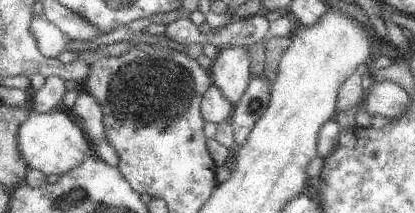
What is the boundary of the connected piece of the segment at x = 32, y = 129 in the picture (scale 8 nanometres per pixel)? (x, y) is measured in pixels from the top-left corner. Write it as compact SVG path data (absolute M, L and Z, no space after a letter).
M63 108L45 113L32 110L17 130L17 148L30 169L47 175L65 174L95 154L93 144L90 144L83 129L69 118L69 113Z

